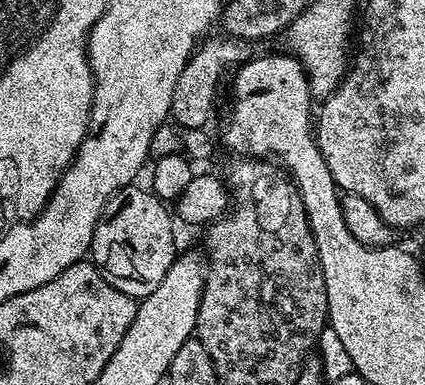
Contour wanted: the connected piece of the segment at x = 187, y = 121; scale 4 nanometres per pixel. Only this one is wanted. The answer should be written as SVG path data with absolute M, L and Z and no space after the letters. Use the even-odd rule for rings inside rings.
M218 33L205 39L194 54L191 55L184 69L177 77L176 88L173 89L173 101L171 102L172 120L184 130L202 129L209 125L215 99L217 97L216 86L219 83L219 73L231 67L238 67L259 53L258 44L254 40L245 40L239 36L226 33ZM175 119L175 120L174 120Z

